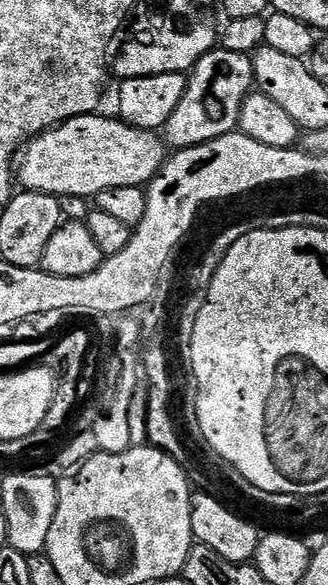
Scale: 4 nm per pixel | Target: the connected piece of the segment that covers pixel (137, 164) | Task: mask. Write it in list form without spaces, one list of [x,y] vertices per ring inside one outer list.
[[[94,113],[91,115],[84,115],[83,117],[75,117],[71,121],[61,123],[58,127],[52,127],[49,131],[42,131],[35,139],[30,139],[27,146],[24,148],[23,154],[19,159],[19,183],[26,191],[42,191],[48,195],[56,195],[58,197],[66,197],[65,195],[74,195],[77,199],[85,199],[88,197],[95,197],[99,193],[103,193],[103,189],[119,189],[120,187],[145,187],[152,183],[158,173],[161,172],[161,167],[164,165],[167,158],[167,144],[158,132],[144,131],[138,127],[133,127],[130,123],[121,122],[120,118],[112,117],[108,119],[102,113]]]

